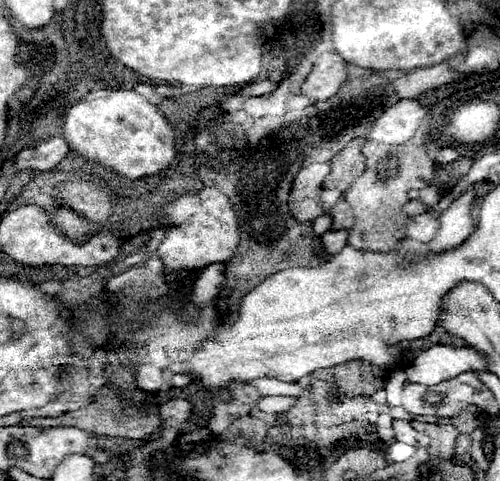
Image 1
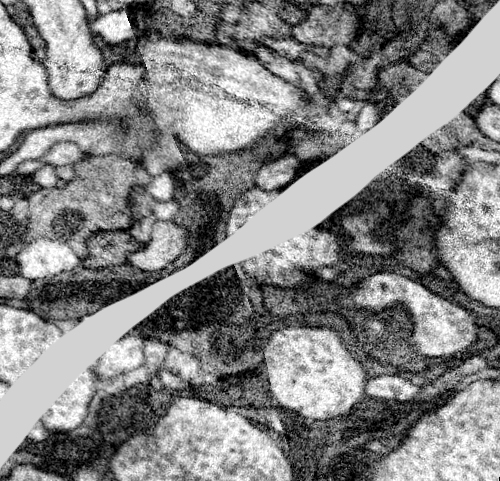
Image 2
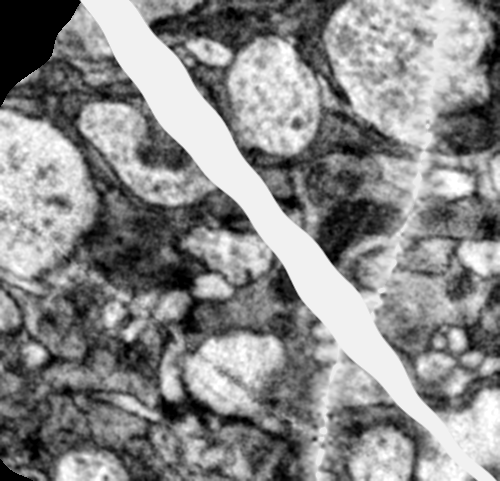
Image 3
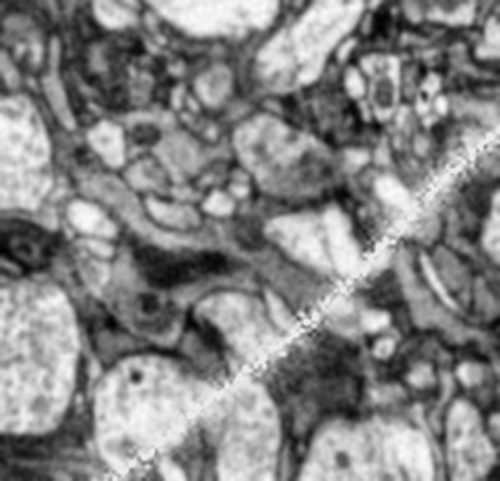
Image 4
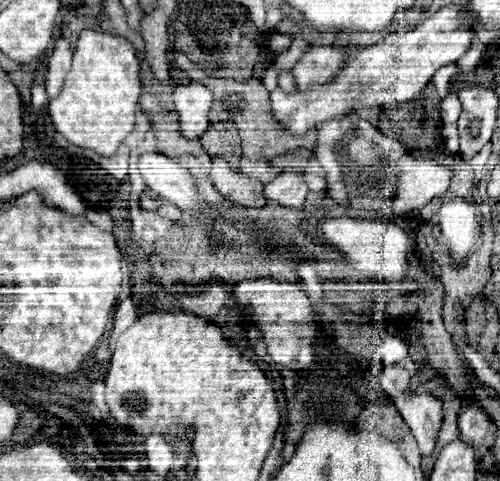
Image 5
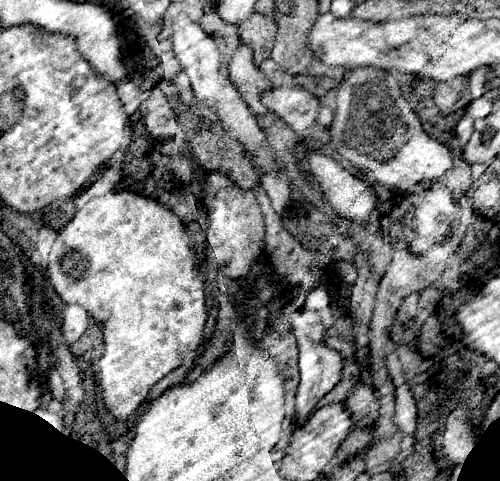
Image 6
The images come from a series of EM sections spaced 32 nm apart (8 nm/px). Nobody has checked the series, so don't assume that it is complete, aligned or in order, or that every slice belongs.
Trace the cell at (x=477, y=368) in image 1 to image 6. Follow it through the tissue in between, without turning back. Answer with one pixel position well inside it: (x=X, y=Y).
(x=480, y=108)

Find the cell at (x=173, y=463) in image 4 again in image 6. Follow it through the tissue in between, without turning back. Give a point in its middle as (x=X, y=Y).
(x=76, y=322)

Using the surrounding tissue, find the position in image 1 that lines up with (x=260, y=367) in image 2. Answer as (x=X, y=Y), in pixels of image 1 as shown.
(x=192, y=137)

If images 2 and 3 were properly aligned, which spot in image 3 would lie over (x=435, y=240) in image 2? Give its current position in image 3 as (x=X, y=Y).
(x=93, y=215)

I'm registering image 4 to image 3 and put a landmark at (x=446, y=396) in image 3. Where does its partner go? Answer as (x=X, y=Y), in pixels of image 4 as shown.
(x=217, y=64)

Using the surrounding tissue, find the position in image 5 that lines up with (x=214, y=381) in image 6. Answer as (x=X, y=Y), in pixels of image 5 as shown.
(x=309, y=445)

